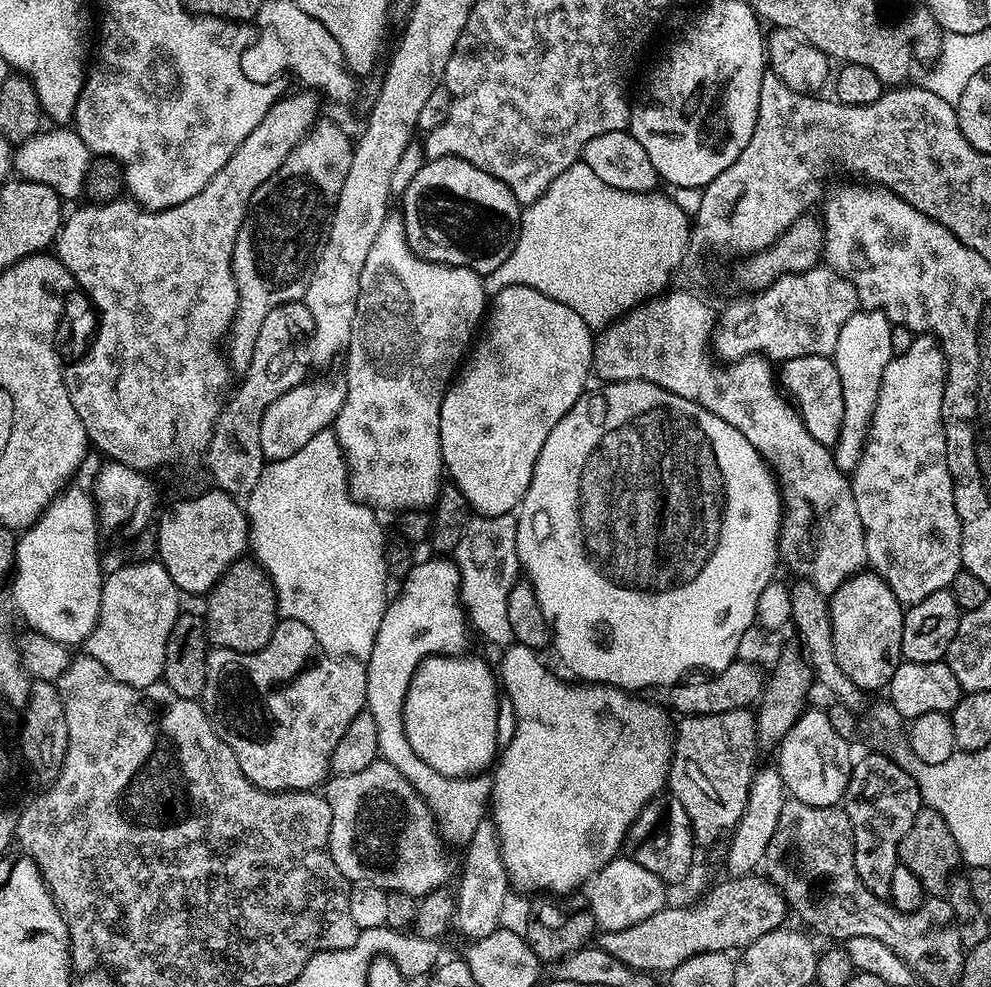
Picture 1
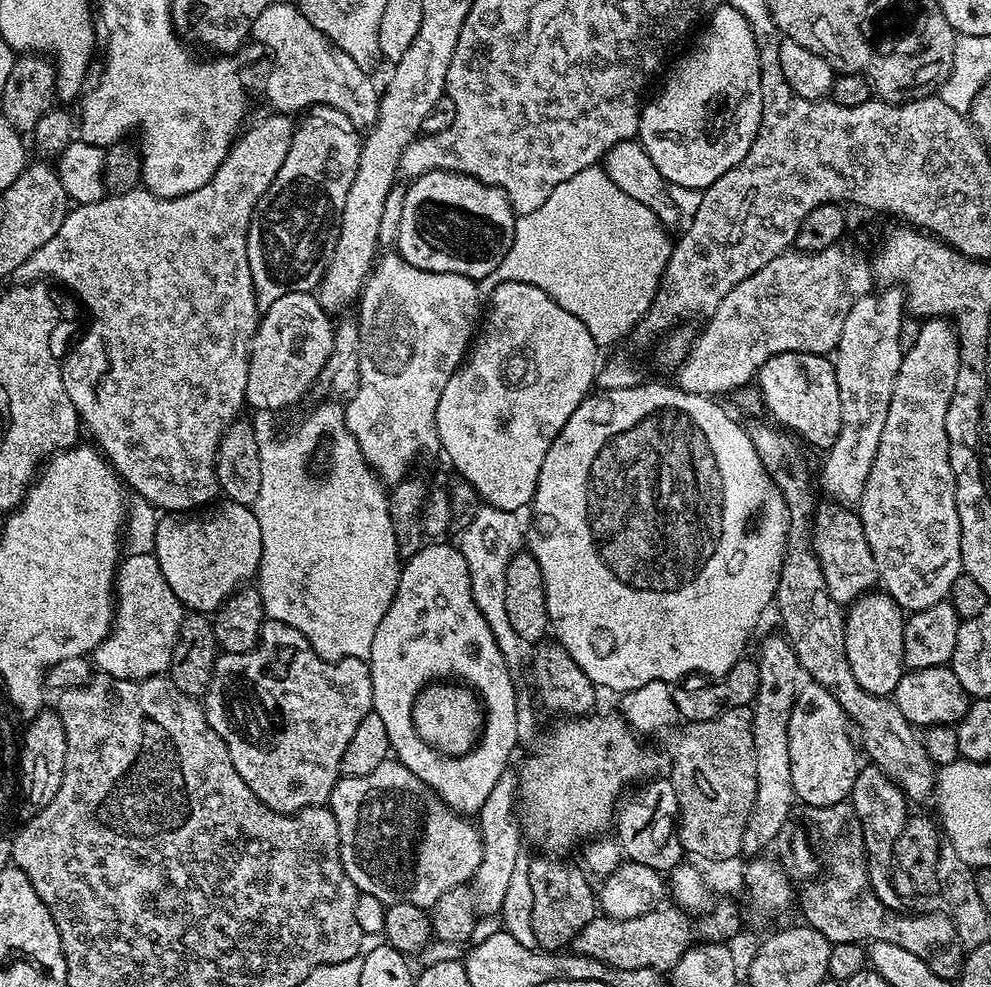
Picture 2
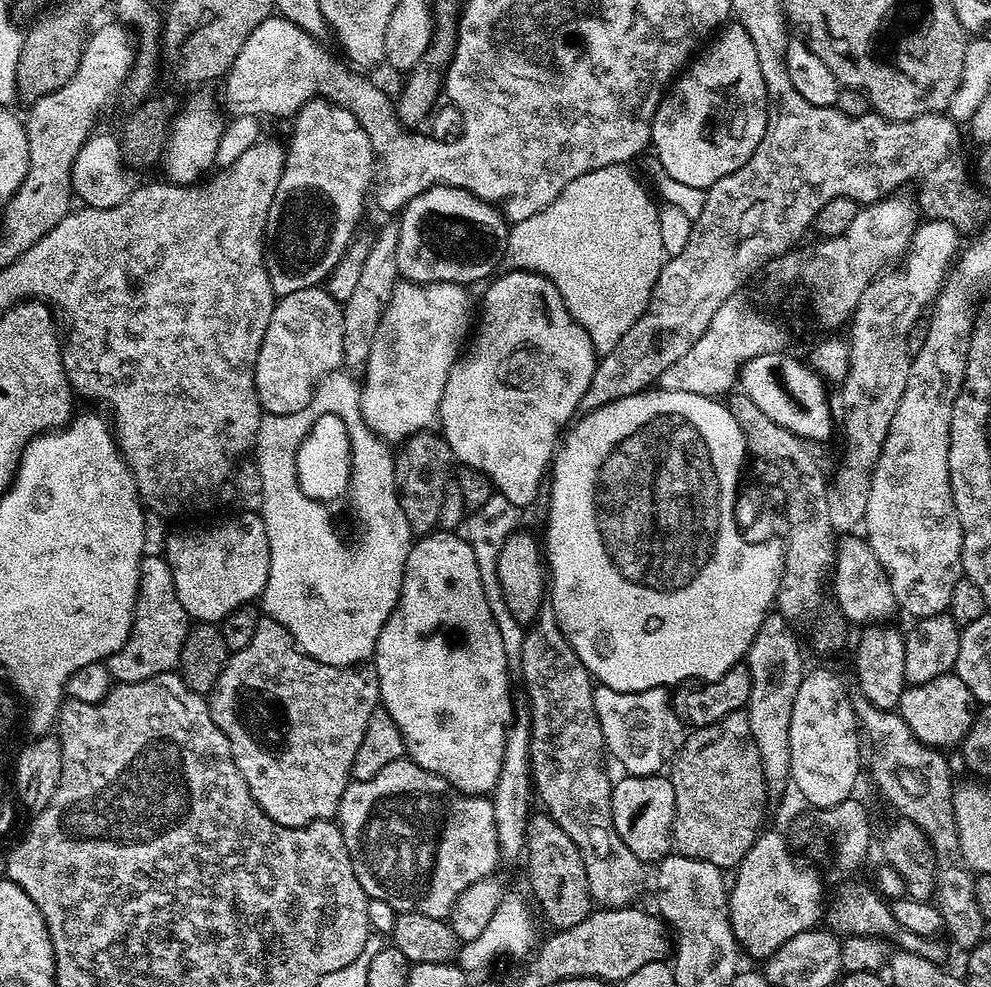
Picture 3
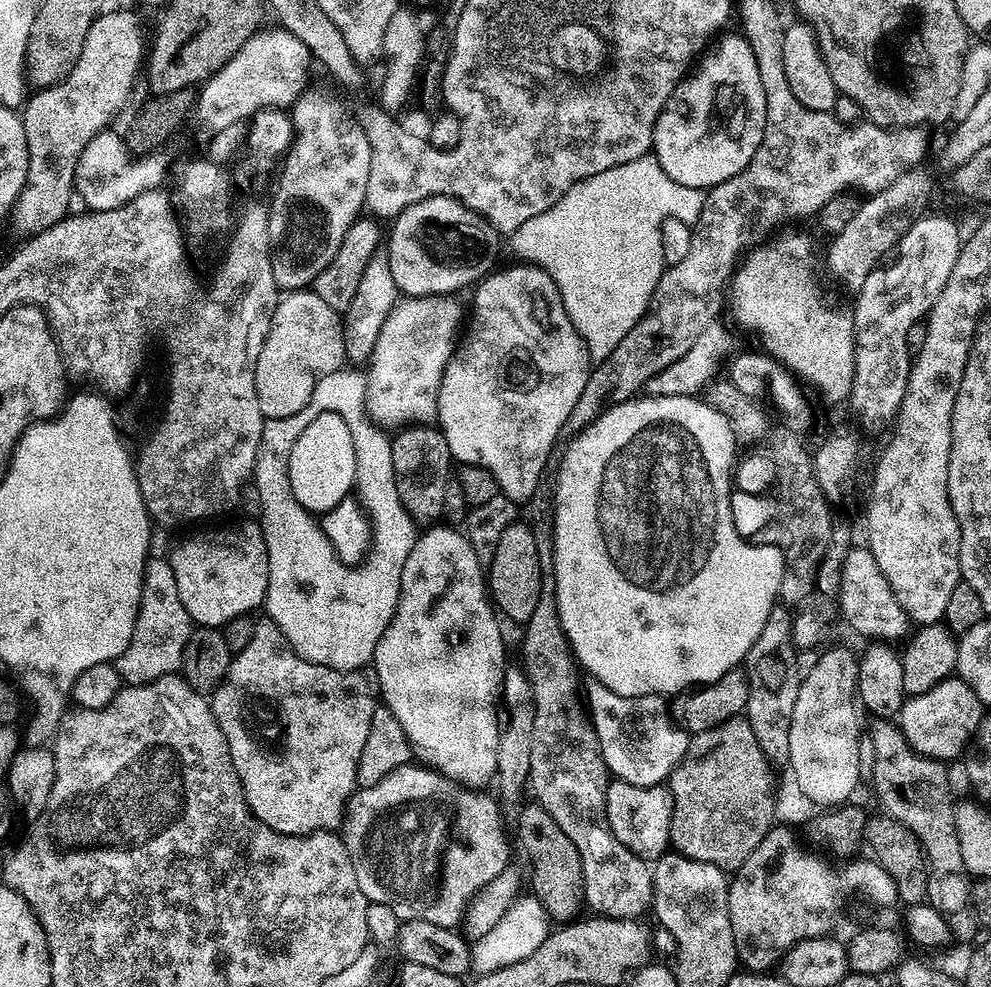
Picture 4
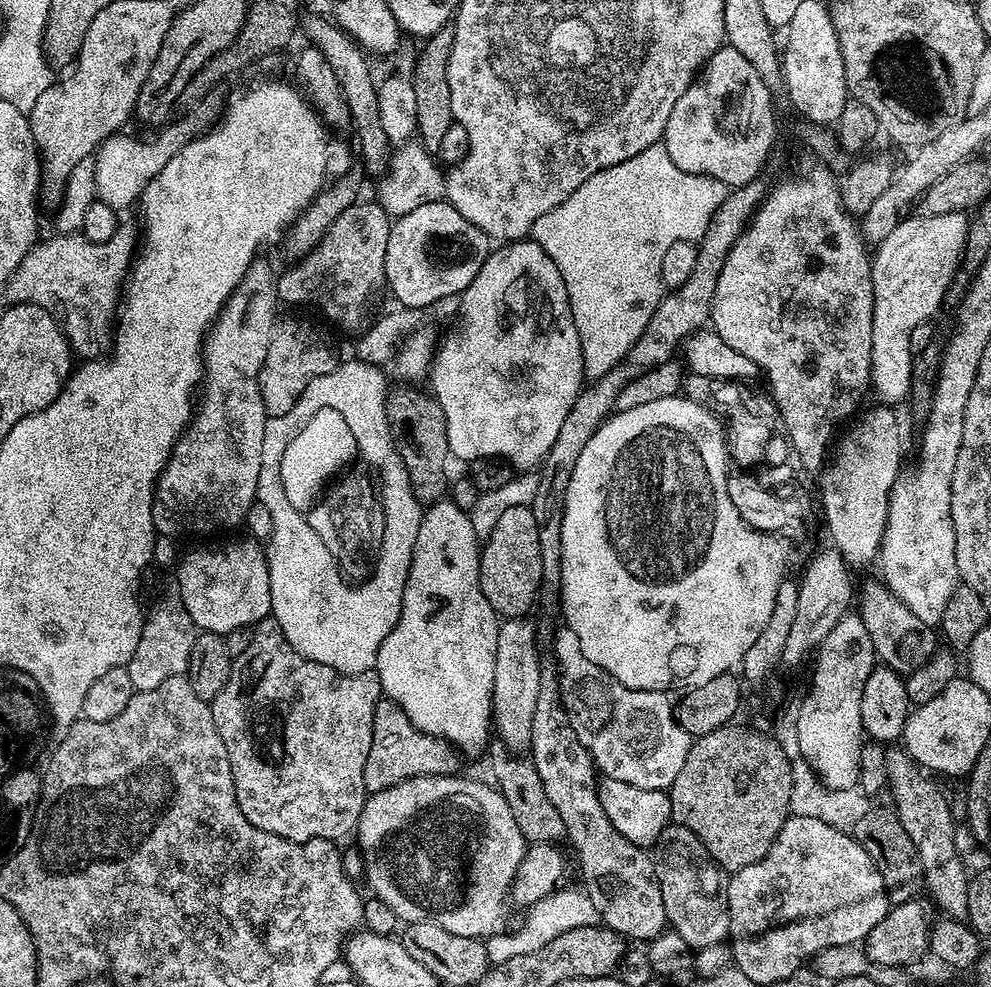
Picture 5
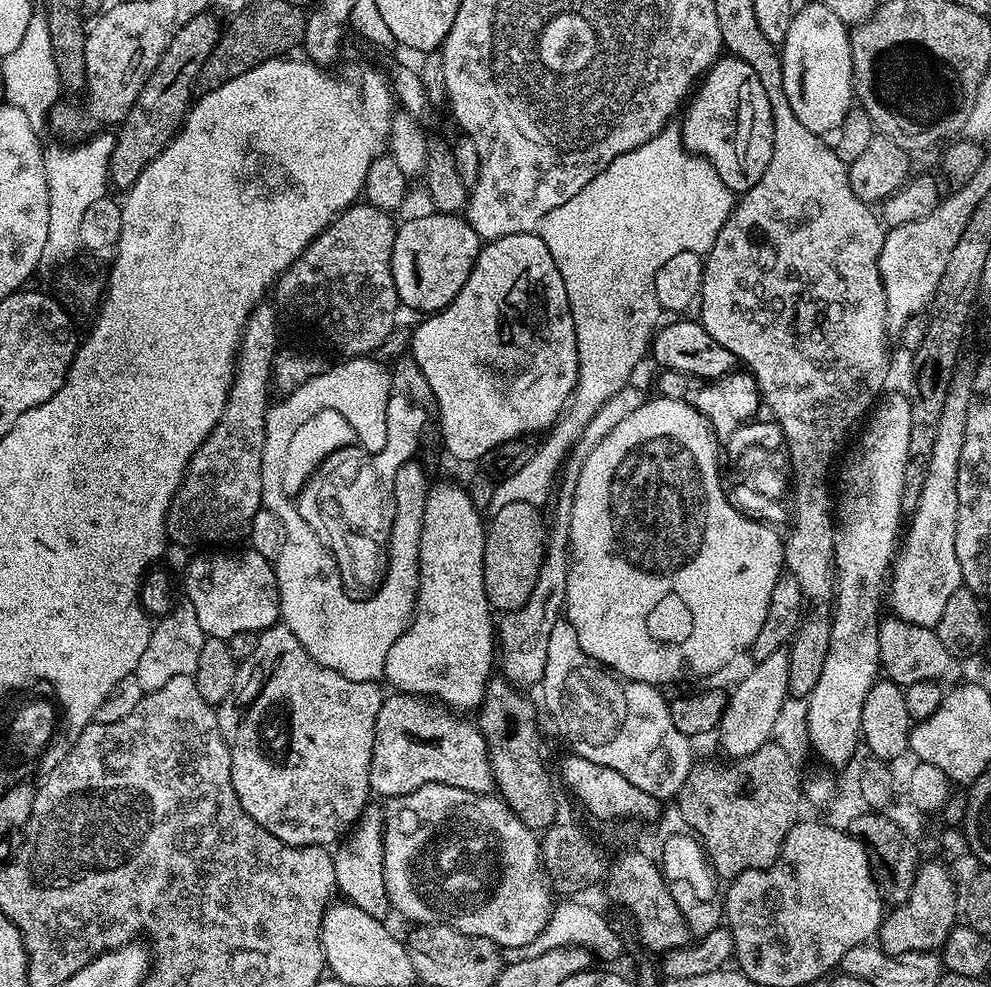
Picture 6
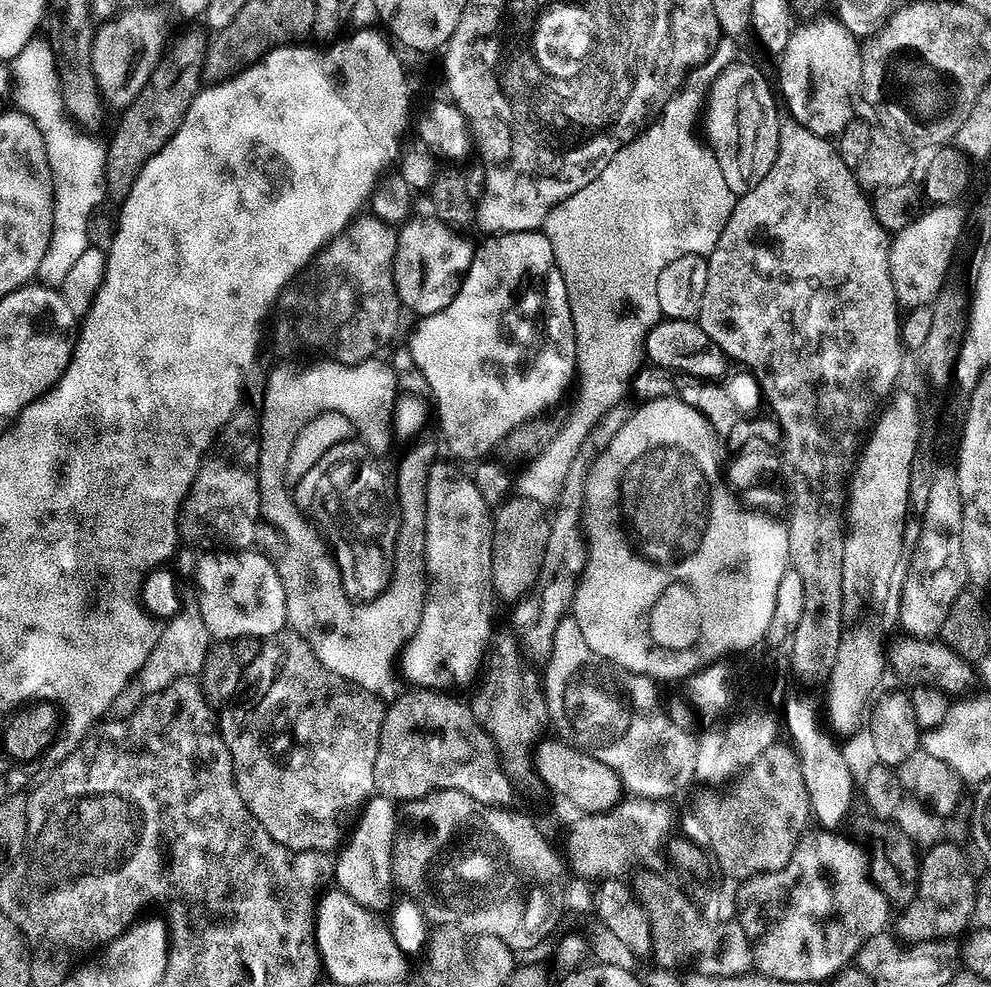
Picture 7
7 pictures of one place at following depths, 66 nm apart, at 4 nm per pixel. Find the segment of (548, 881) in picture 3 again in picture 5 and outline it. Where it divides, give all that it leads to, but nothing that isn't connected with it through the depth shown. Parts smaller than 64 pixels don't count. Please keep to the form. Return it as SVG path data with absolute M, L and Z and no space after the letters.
M500 742L489 743L486 752L487 755L492 755L492 772L497 780L495 783L506 798L514 814L514 822L518 822L518 830L522 830L525 841L528 844L551 844L559 841L564 836L564 823L554 802L550 802L546 786L542 786L542 778L538 778L538 770L531 759L519 760L519 755L513 754Z

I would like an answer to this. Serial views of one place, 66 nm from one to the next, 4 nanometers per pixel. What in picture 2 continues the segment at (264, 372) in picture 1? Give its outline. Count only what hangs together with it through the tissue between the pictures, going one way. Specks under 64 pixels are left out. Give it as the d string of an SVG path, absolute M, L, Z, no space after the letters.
M291 292L267 305L256 327L255 338L252 340L245 403L255 411L269 411L275 408L273 404L278 408L284 408L296 403L307 391L310 392L313 389L318 374L321 373L333 350L334 336L333 319L320 304L319 297L313 293Z

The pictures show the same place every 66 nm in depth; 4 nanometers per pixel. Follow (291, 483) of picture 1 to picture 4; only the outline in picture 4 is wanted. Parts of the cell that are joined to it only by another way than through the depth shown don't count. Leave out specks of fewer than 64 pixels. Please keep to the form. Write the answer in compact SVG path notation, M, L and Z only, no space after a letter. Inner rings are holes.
M345 366L339 372L322 376L314 386L313 394L306 406L296 414L284 417L281 414L274 419L265 419L262 430L262 442L258 446L254 488L260 499L260 517L258 523L264 531L266 550L268 551L268 597L263 607L268 608L267 619L273 620L282 630L286 642L302 658L314 662L318 666L330 666L339 672L349 672L372 664L372 655L386 630L384 625L384 512L400 512L403 506L396 489L394 474L394 458L392 442L387 432L376 422L368 411L368 378L363 371L352 366ZM324 411L336 411L349 424L353 434L354 450L356 451L356 474L358 477L359 499L370 513L374 525L372 530L372 546L363 564L346 566L336 556L332 543L326 538L323 527L317 517L308 512L294 498L288 481L287 462L291 447L302 430L318 414Z

